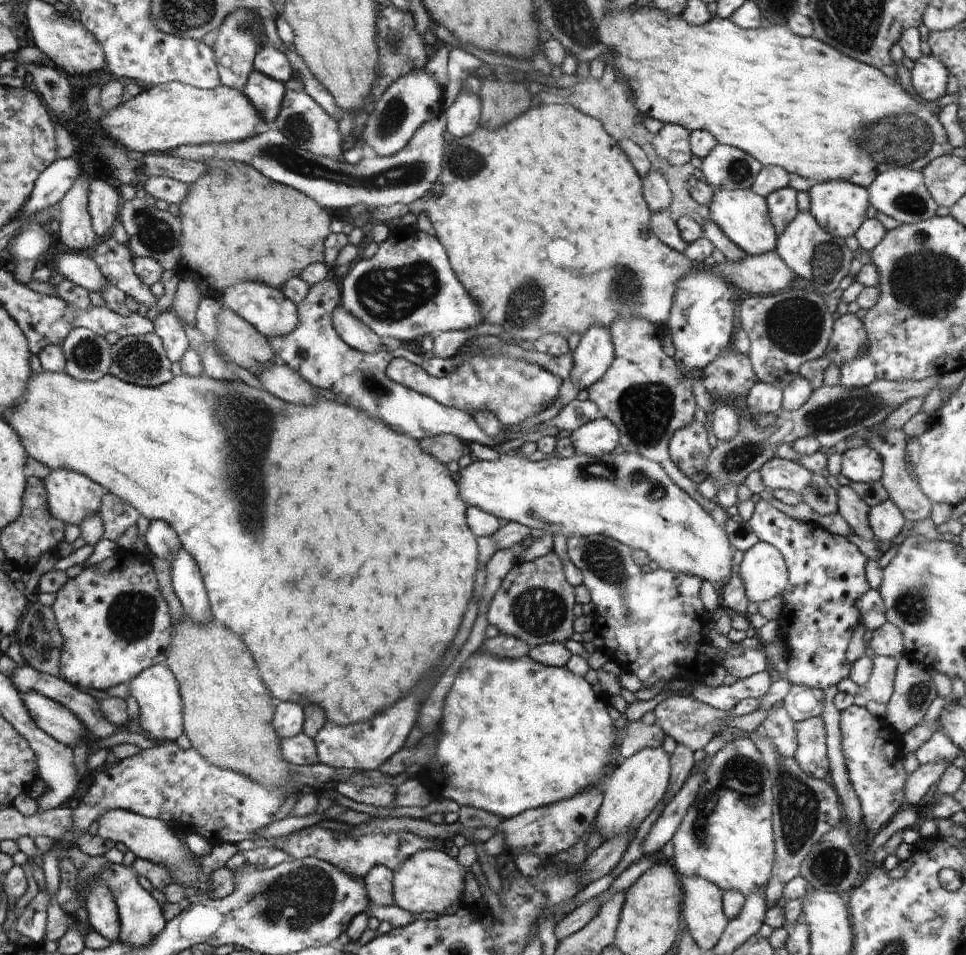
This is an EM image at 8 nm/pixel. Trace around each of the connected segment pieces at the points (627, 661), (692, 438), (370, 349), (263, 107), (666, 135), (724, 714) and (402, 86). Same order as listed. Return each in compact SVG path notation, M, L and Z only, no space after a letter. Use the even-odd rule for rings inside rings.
M572 535L567 538L567 546L569 562L582 571L583 584L590 590L591 602L596 607L595 613L606 619L604 636L599 643L625 672L638 676L643 684L642 688L652 688L658 682L670 682L672 678L682 674L684 668L690 668L696 660L700 660L699 664L714 660L716 650L700 632L704 624L702 620L714 616L704 608L700 596L701 578L660 567L649 573L642 572L632 559L631 548L606 535Z
M692 421L678 429L669 440L671 459L697 485L707 478L706 459L711 453L707 425Z
M342 305L333 312L334 326L342 338L355 349L374 354L382 350L380 335L372 332L360 319L344 310Z
M254 70L245 89L245 96L261 115L261 120L274 127L282 111L286 88L282 81L277 81Z
M664 123L664 127L655 134L652 144L660 158L671 165L682 166L690 163L693 152L689 143L691 131L674 123Z
M692 694L689 695L672 695L660 704L657 704L654 709L656 715L655 723L665 732L668 736L672 736L677 744L687 746L693 753L696 750L705 750L705 746L712 740L715 735L720 734L726 726L726 720L733 719L734 716L742 716L758 710L759 706L763 704L763 698L757 699L748 697L741 700L729 711L714 708L705 702L699 701L694 698Z
M423 69L420 72L411 72L401 76L396 83L392 84L378 99L366 118L361 129L361 138L365 142L369 154L378 157L389 157L400 152L409 144L409 140L425 122L434 120L442 115L444 108L444 90Z

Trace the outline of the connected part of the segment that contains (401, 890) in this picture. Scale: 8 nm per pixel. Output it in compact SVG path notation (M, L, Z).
M428 849L417 853L393 872L394 905L409 910L414 915L420 912L446 914L444 910L458 906L462 898L466 872L468 870L460 866L456 858L444 851Z

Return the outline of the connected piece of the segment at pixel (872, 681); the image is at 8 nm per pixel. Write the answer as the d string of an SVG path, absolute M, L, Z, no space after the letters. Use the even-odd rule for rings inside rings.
M874 655L873 669L863 692L870 699L887 704L894 690L894 677L899 659Z

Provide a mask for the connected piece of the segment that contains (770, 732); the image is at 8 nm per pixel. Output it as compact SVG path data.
M784 705L772 711L763 721L762 726L767 737L776 745L781 757L792 758L795 755L797 749L795 720Z

